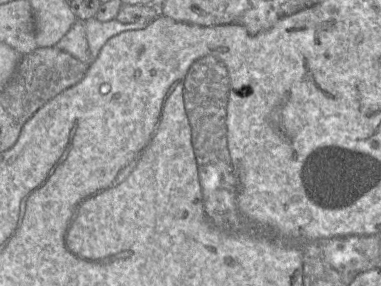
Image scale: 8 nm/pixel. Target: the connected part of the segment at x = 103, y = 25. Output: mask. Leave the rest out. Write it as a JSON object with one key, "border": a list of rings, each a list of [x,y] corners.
{"border":[[[96,18],[85,20],[84,25],[91,59],[97,58],[103,45],[112,36],[123,31],[144,29],[148,24],[148,21],[121,23],[116,19],[107,22],[100,22]]]}

